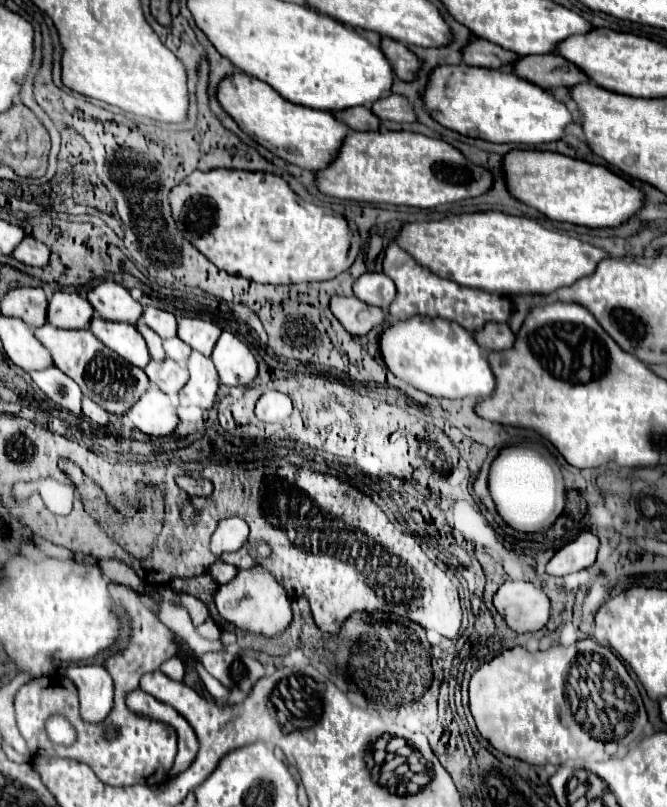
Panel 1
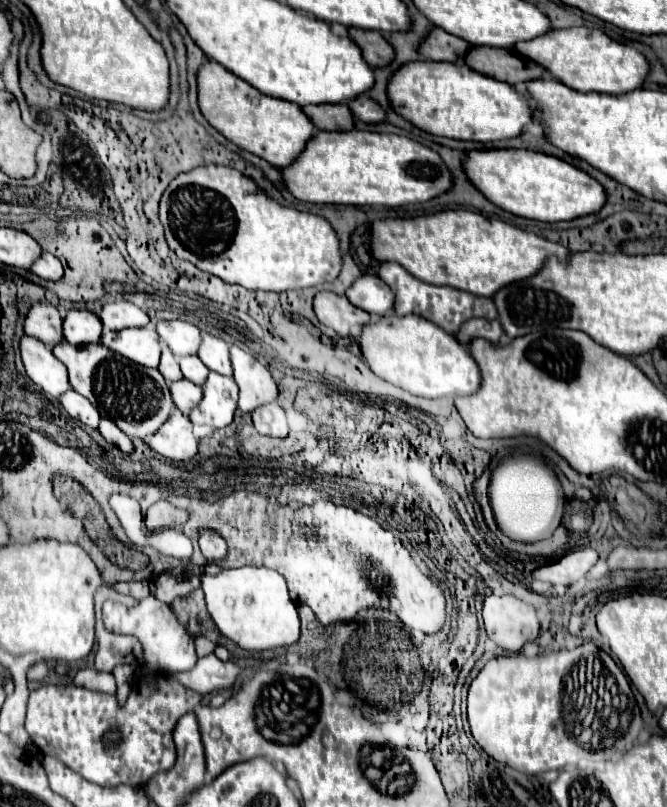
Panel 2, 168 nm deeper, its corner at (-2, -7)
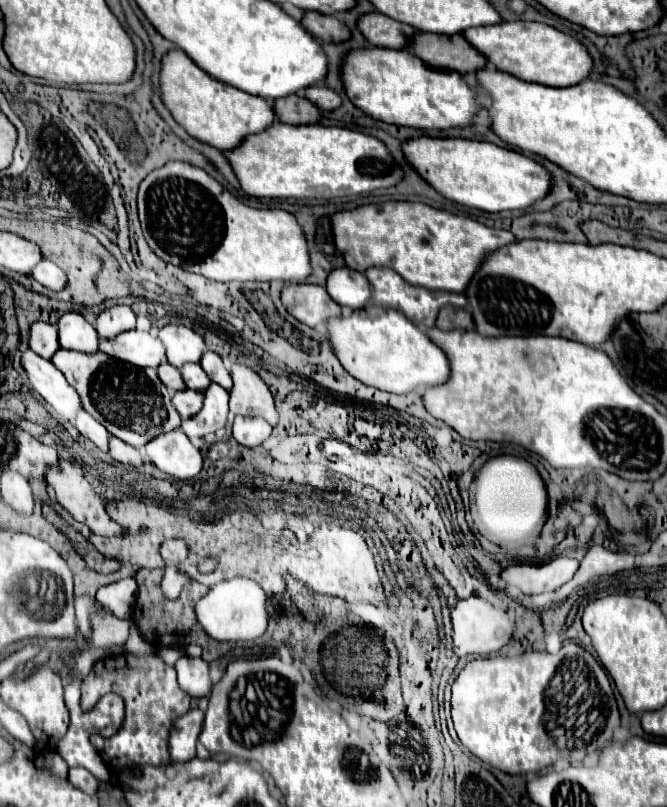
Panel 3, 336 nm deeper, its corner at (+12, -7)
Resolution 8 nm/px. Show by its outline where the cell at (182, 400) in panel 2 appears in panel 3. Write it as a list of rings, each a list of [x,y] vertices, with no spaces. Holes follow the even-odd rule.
[[[182,389],[172,397],[172,403],[176,407],[176,411],[180,413],[182,419],[188,419],[192,415],[196,415],[202,409],[202,393],[190,391],[190,389]]]

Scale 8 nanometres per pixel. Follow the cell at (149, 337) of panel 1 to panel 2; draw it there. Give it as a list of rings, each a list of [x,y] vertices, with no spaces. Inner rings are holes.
[[[164,347],[164,352],[161,353],[158,370],[163,377],[166,377],[167,382],[174,382],[183,378],[181,369],[168,347]]]

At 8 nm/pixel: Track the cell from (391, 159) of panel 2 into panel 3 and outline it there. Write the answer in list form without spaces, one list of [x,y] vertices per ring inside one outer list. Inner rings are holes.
[[[272,123],[266,131],[248,137],[238,149],[224,151],[234,173],[238,175],[242,189],[252,197],[268,197],[268,199],[332,199],[332,197],[350,197],[372,193],[376,189],[388,189],[398,185],[404,179],[404,171],[392,159],[388,147],[360,131],[350,131],[344,127],[324,127],[324,125],[286,125]]]

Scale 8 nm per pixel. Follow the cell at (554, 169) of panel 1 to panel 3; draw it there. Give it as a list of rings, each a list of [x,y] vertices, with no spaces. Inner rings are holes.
[[[418,137],[406,141],[402,149],[414,169],[440,195],[466,207],[476,207],[488,213],[528,209],[536,201],[544,199],[554,185],[550,171],[542,163],[486,141]]]

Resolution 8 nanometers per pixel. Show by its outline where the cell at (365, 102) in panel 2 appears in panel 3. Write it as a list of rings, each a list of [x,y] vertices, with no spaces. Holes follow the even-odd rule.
[[[314,85],[312,89],[306,91],[306,97],[310,101],[314,101],[322,111],[334,111],[342,105],[342,99],[336,91],[332,91],[330,87],[326,85]]]

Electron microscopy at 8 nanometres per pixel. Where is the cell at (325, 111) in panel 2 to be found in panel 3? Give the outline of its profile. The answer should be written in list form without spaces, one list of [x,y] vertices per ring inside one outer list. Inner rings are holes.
[[[302,95],[278,99],[274,105],[274,113],[278,121],[288,125],[314,125],[322,117],[322,111],[312,101],[306,101],[306,97]]]

